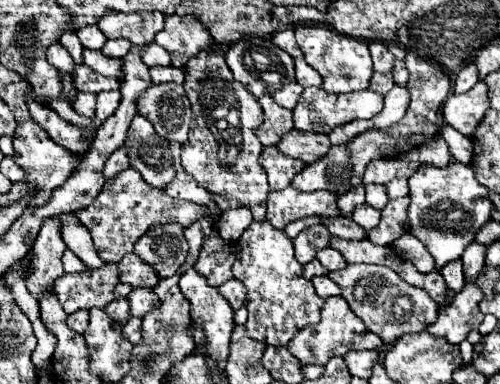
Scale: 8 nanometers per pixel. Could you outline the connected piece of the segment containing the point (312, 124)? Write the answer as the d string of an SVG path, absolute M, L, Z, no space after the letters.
M305 88L301 100L293 108L293 122L295 122L297 130L329 134L335 126L357 120L357 118L371 118L381 108L383 108L383 96L373 92L373 90L347 92L347 94L329 94L323 88Z

